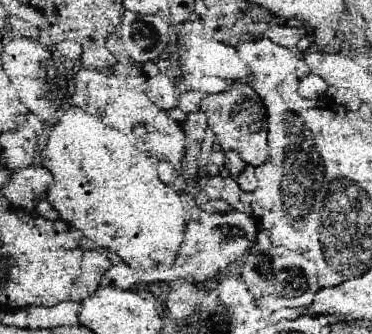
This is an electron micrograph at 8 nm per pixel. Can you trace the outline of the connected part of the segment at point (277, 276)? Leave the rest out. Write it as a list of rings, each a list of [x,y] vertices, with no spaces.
[[[259,232],[259,238],[255,238],[255,242],[251,244],[251,252],[247,252],[247,256],[249,260],[245,262],[245,268],[243,268],[243,280],[251,296],[269,314],[279,308],[305,308],[313,302],[315,294],[321,290],[315,266],[297,250],[271,242],[271,238],[265,232]]]

